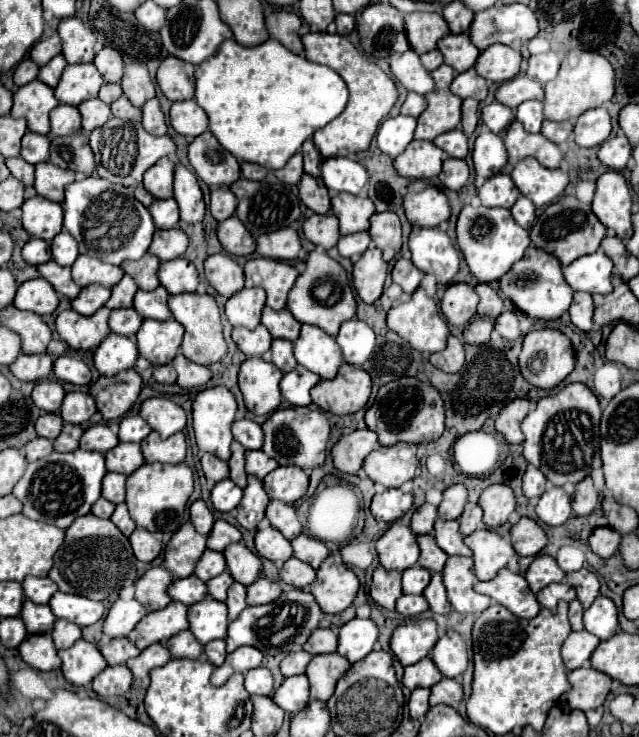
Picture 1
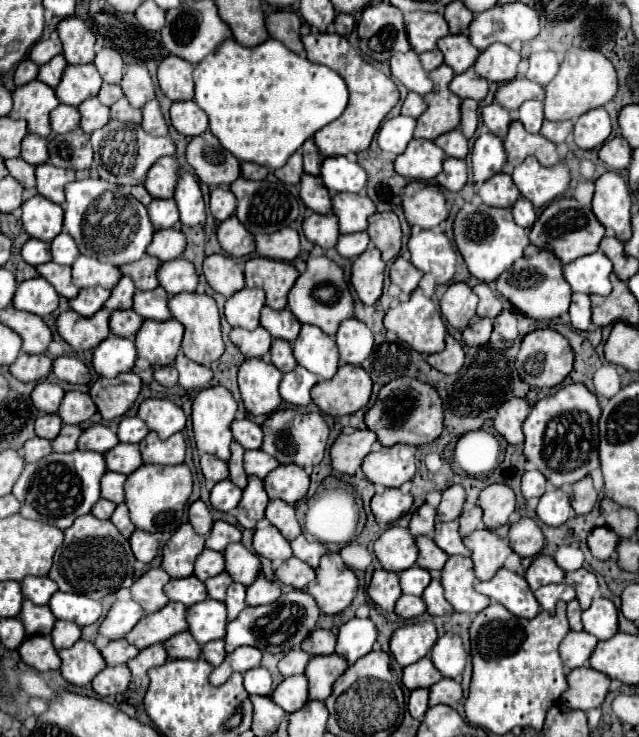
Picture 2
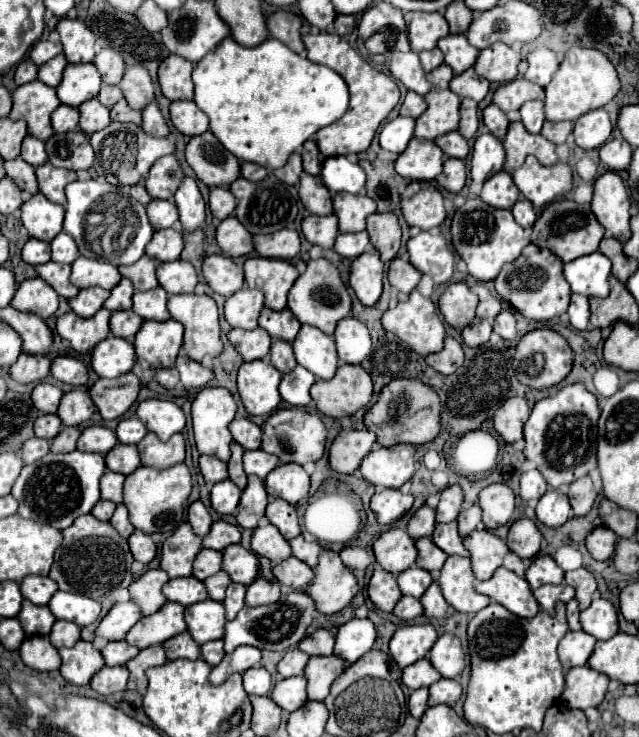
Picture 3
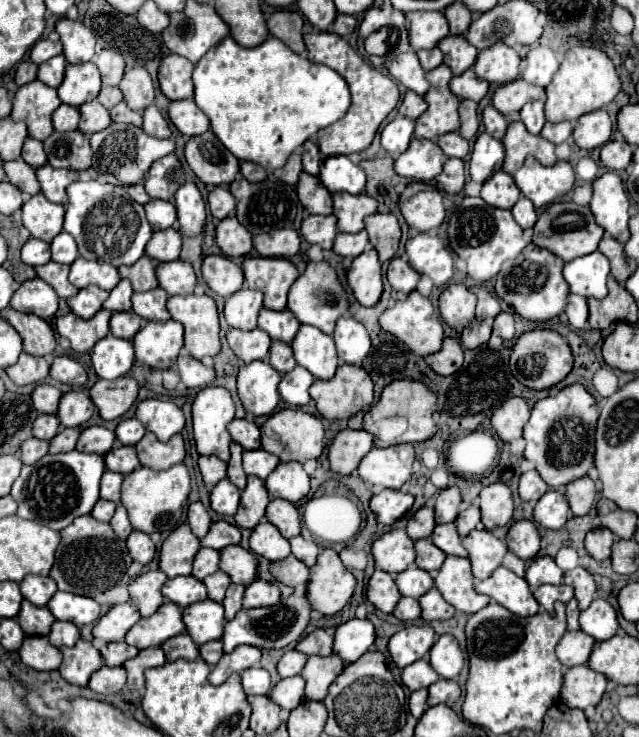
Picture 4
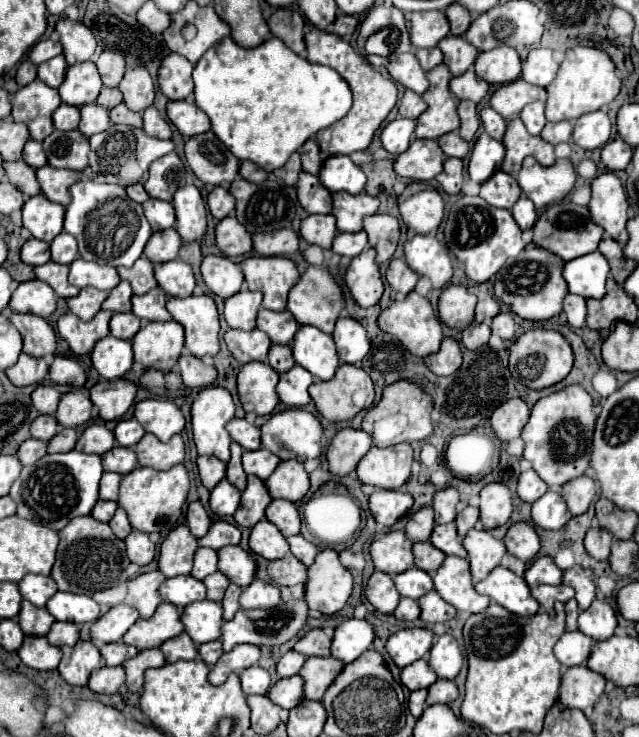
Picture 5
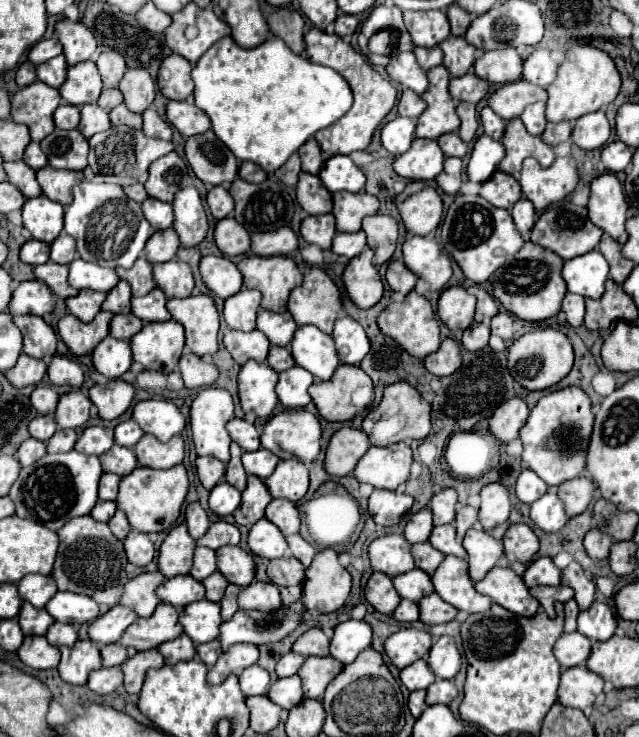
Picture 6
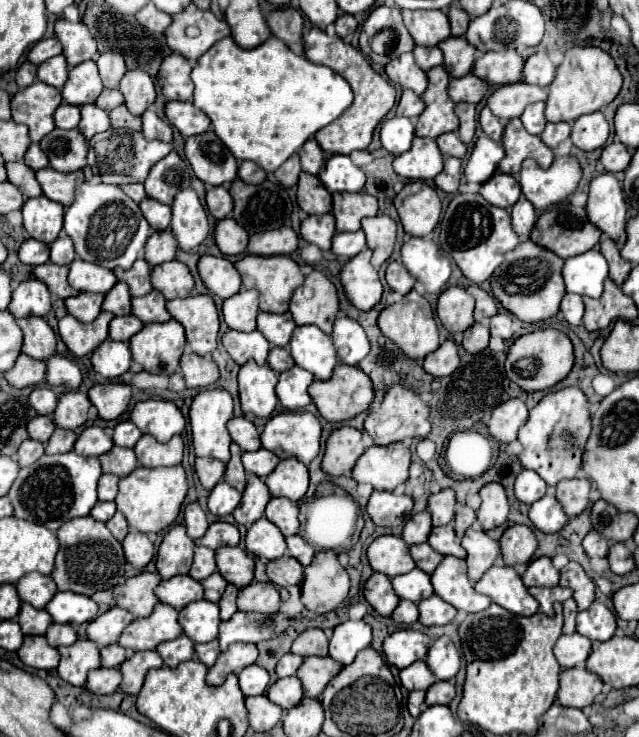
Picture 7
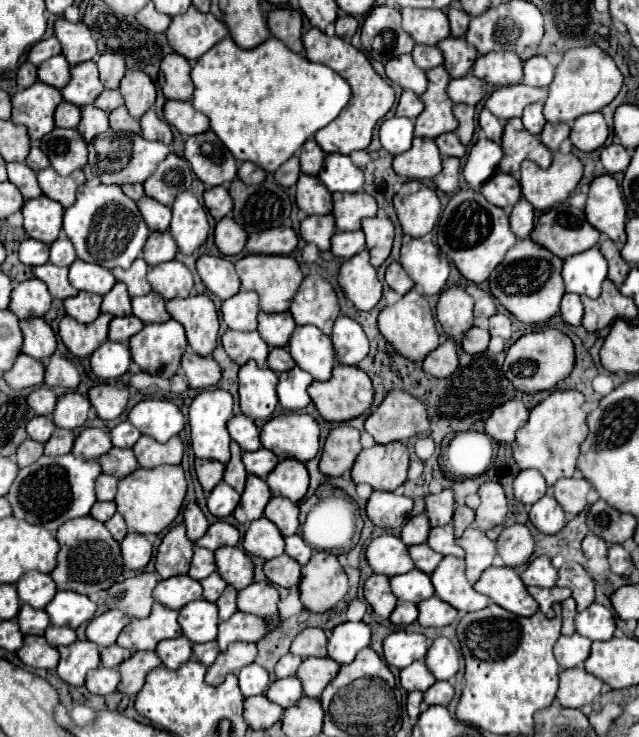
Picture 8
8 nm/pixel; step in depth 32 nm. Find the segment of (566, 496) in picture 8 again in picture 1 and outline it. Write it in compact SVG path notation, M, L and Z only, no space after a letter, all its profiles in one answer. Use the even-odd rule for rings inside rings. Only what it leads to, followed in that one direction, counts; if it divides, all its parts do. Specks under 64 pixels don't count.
M584 478L582 482L576 484L574 496L572 496L572 508L578 516L590 514L598 504L598 492L592 486L592 478Z

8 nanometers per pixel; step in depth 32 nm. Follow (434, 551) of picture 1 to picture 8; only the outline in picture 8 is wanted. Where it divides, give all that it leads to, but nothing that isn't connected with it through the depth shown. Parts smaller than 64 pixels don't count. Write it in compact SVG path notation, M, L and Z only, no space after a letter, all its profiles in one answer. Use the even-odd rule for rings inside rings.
M428 544L410 546L410 558L414 560L416 568L422 570L424 574L432 574L436 570L436 566L440 564L440 560L442 560L442 556L436 554Z

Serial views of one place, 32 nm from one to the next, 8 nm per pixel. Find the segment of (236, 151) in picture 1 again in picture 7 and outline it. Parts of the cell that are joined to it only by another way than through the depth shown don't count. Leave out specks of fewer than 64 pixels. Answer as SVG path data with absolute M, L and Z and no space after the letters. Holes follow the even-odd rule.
M274 36L252 50L236 46L232 38L222 38L196 62L192 80L196 86L192 104L210 118L216 136L226 144L234 158L252 160L266 172L278 170L308 138L334 122L348 104L352 104L350 84L338 72L294 54Z

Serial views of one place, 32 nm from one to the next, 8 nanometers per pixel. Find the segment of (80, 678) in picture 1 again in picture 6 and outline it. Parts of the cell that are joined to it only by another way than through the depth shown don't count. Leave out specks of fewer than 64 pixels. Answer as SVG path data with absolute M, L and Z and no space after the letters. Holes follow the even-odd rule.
M78 640L74 646L60 646L60 678L68 684L82 686L92 670L102 666L100 650L92 640Z

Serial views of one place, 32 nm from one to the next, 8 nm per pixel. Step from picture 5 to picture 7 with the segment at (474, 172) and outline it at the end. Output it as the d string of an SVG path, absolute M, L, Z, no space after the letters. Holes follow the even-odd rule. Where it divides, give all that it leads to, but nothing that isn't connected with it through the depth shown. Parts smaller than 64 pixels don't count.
M480 136L470 152L468 164L464 168L464 176L468 182L484 184L498 168L500 160L504 158L502 144L490 140L488 136Z

